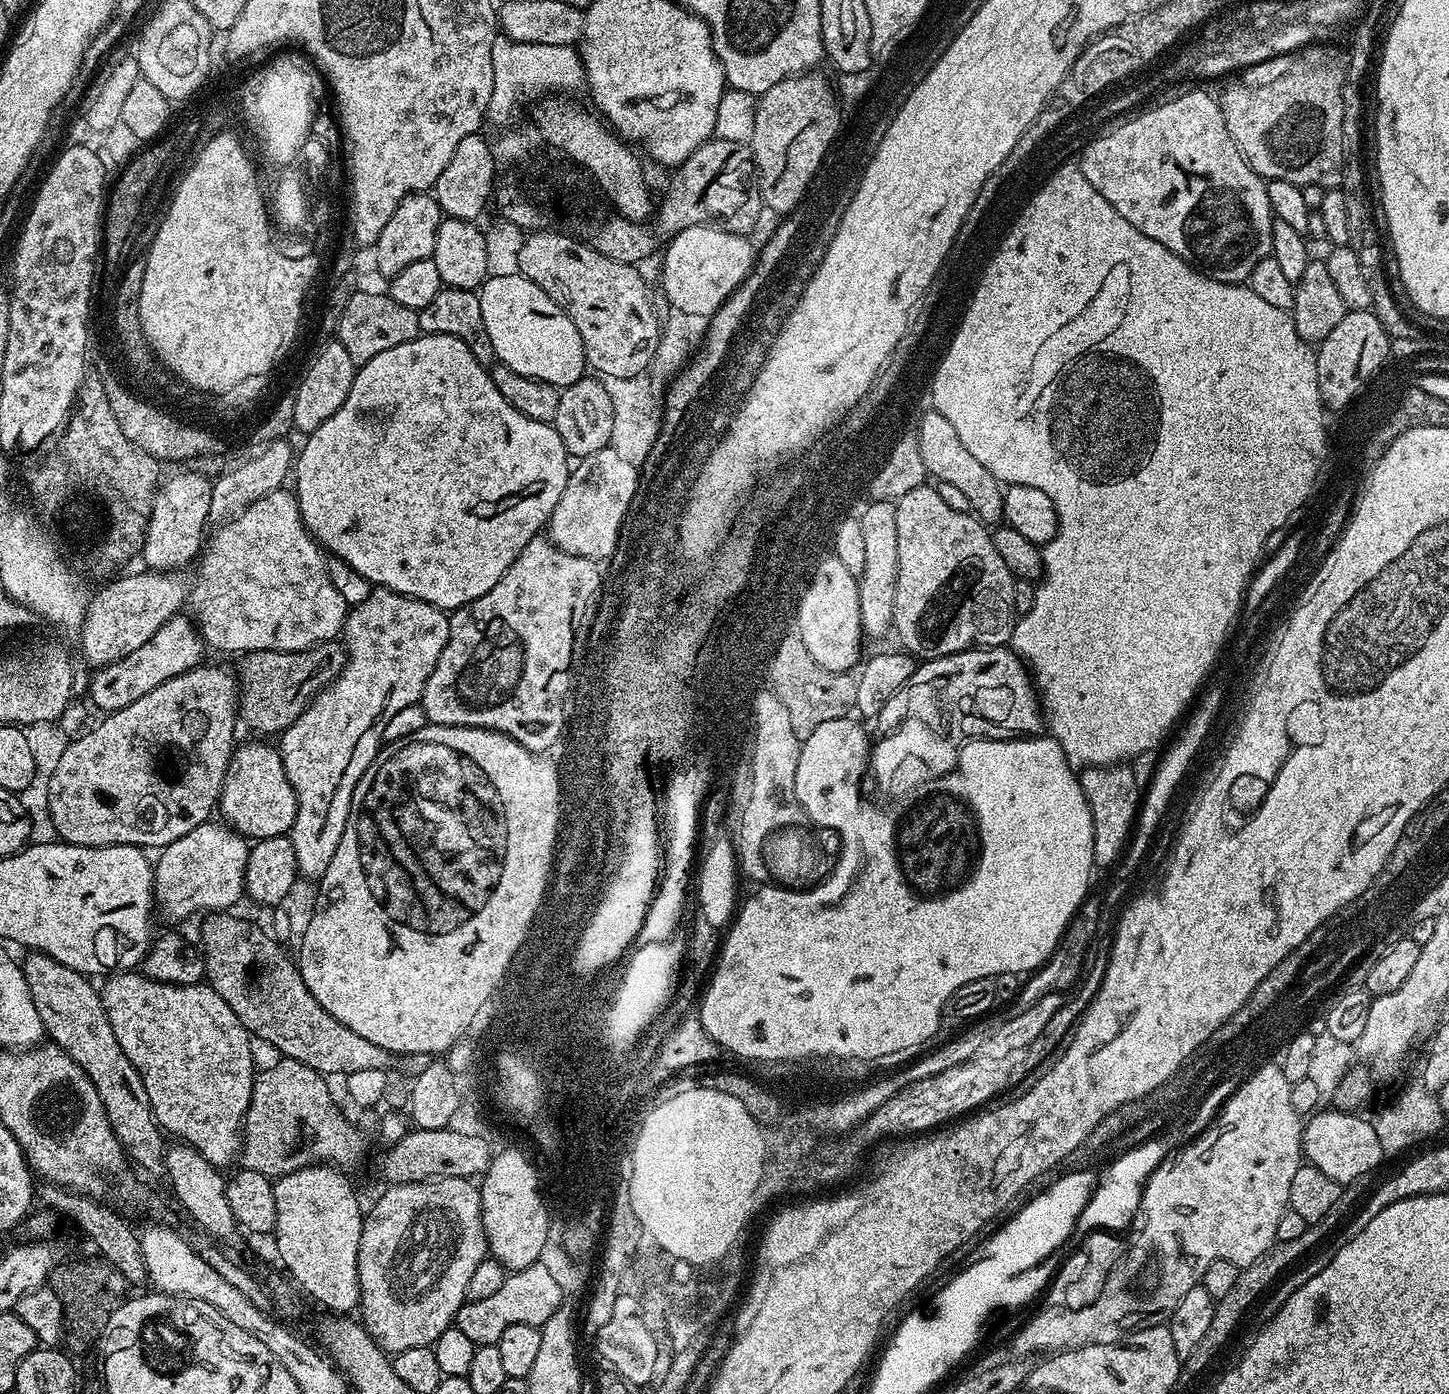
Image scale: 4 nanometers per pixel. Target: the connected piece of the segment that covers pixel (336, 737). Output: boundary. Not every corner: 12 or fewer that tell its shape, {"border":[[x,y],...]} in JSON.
{"border":[[373,587],[348,664],[278,736],[296,871],[326,874],[450,616]]}

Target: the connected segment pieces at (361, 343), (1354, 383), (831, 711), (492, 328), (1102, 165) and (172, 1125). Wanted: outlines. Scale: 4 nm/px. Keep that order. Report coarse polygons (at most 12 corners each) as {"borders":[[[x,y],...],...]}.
{"borders":[[[353,294],[335,335],[358,366],[421,335],[417,309]],[[1371,310],[1345,311],[1315,349],[1318,390],[1342,405],[1389,359]],[[799,635],[770,656],[767,679],[806,741],[856,706],[856,676],[826,670]],[[519,274],[480,285],[499,363],[561,390],[585,375],[582,338]],[[1217,97],[1089,148],[1088,178],[1218,282],[1272,255],[1267,183]],[[109,975],[156,1123],[223,1169],[253,1037],[207,982]]]}

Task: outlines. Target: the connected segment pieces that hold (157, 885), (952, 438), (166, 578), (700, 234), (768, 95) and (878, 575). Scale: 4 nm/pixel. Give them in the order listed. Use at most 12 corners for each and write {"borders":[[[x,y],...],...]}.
{"borders":[[[194,826],[154,860],[158,912],[235,909],[250,844]],[[928,410],[914,429],[925,473],[950,482],[977,520],[1004,515],[1004,488]],[[179,571],[112,580],[78,629],[92,666],[146,646],[186,604]],[[692,222],[663,249],[671,307],[713,316],[748,277],[747,235]],[[815,71],[759,93],[763,207],[795,213],[842,127]],[[863,505],[866,566],[858,578],[865,637],[893,627],[898,518]]]}

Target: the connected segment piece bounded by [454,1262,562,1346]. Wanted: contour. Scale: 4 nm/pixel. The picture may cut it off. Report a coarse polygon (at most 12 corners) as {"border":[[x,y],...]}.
{"border":[[537,1262],[505,1275],[490,1298],[468,1300],[454,1327],[476,1346],[509,1326],[540,1328],[562,1291]]}

